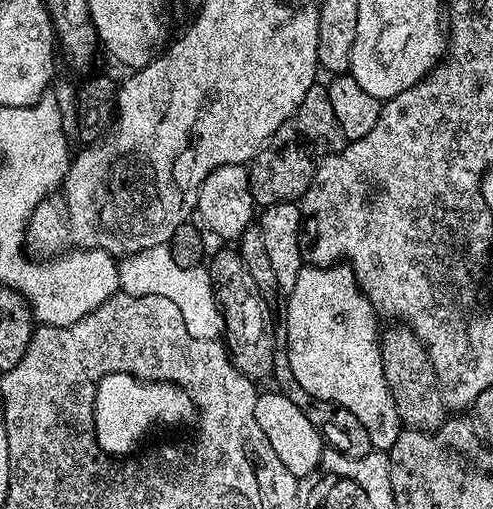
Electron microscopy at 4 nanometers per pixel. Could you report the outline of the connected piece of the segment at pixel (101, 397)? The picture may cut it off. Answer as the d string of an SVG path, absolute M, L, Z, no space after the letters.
M110 374L97 384L95 393L95 439L106 454L127 456L136 449L135 445L150 432L151 426L160 422L163 426L175 426L193 414L193 403L190 396L180 386L172 382L143 382L131 374Z

